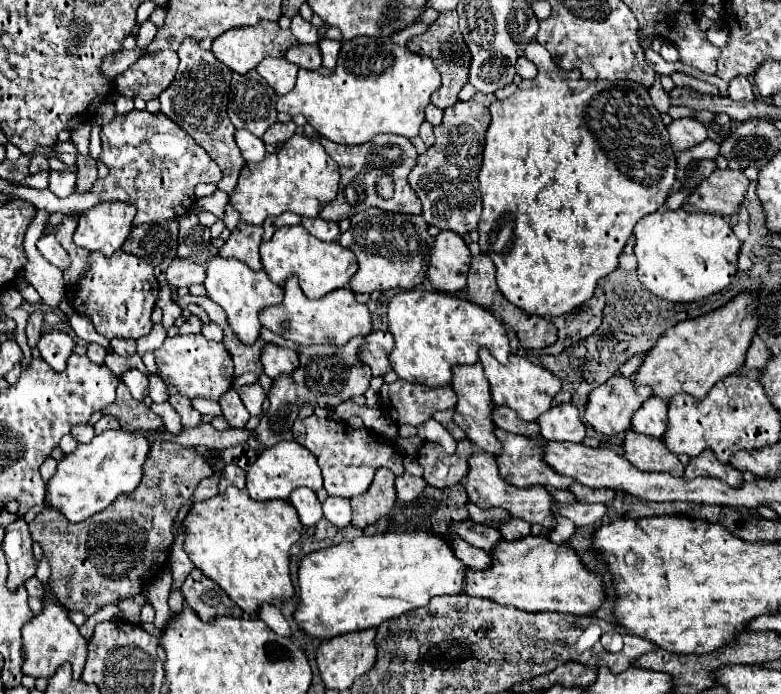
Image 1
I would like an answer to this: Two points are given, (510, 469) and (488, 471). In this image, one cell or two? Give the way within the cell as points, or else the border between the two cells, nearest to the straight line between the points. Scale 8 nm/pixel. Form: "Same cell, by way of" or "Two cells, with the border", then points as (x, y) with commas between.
Two cells, with the border (497, 457), (496, 462), (498, 463), (500, 474), (506, 482), (518, 488), (529, 488), (532, 486), (545, 486), (548, 488)

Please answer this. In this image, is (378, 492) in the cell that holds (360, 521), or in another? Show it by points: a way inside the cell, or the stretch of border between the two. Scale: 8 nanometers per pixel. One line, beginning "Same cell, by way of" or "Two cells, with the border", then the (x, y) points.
Same cell, by way of (368, 505)

